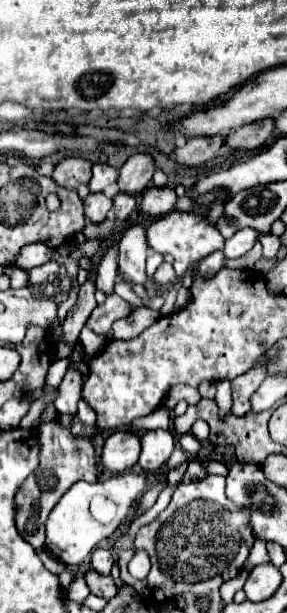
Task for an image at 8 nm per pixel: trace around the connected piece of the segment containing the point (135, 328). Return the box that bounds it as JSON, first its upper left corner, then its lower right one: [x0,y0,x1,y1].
[111,308,161,340]

